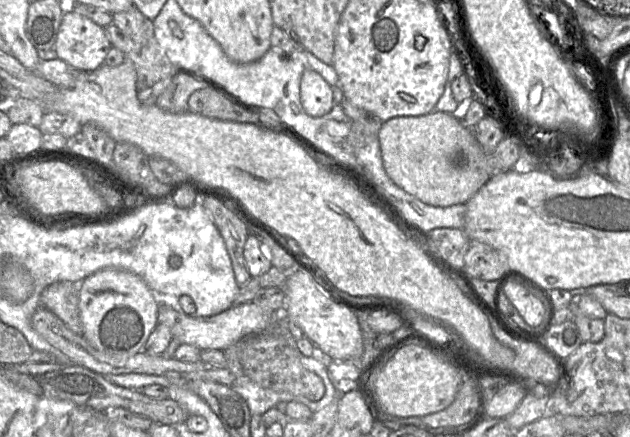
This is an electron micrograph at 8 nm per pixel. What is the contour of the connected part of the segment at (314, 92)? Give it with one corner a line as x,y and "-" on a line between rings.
307,67
300,84
300,100
304,111
312,117
325,116
333,108
333,97
333,87
319,73

